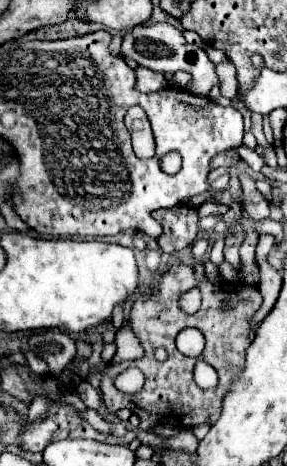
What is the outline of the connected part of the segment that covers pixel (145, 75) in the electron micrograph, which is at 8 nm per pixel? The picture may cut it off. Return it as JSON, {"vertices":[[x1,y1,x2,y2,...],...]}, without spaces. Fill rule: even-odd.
{"vertices":[[139,66,135,72,137,72,137,86,141,92,153,92,153,90,161,90,163,86,167,86,161,72,149,70,145,66]]}

